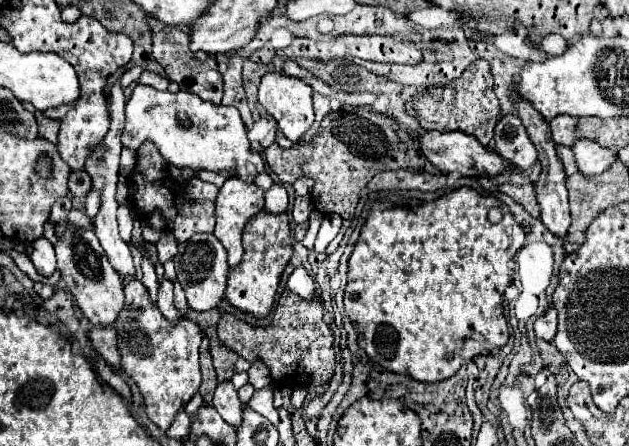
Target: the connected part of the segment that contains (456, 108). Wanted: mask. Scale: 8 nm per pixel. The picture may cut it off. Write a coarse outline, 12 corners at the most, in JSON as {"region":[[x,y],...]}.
{"region":[[485,60],[413,96],[425,130],[493,140],[499,102]]}

